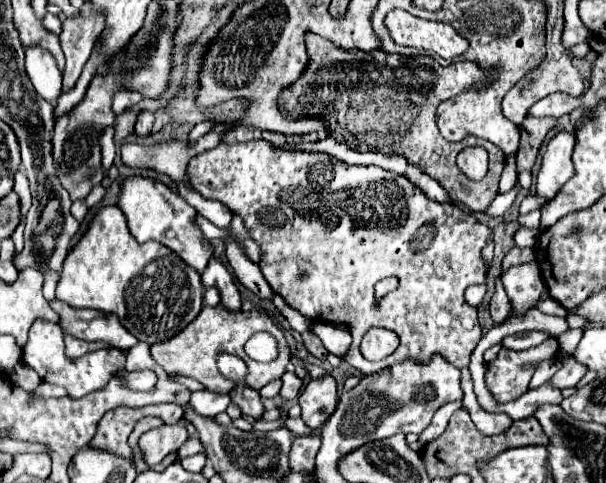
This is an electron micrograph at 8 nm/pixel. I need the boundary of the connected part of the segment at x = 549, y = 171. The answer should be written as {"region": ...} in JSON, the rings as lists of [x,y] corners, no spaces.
{"region":[[[559,131],[549,141],[547,151],[543,155],[541,171],[537,175],[537,189],[535,189],[537,197],[551,201],[561,191],[561,187],[571,179],[573,147],[575,147],[575,137],[565,131]]]}

